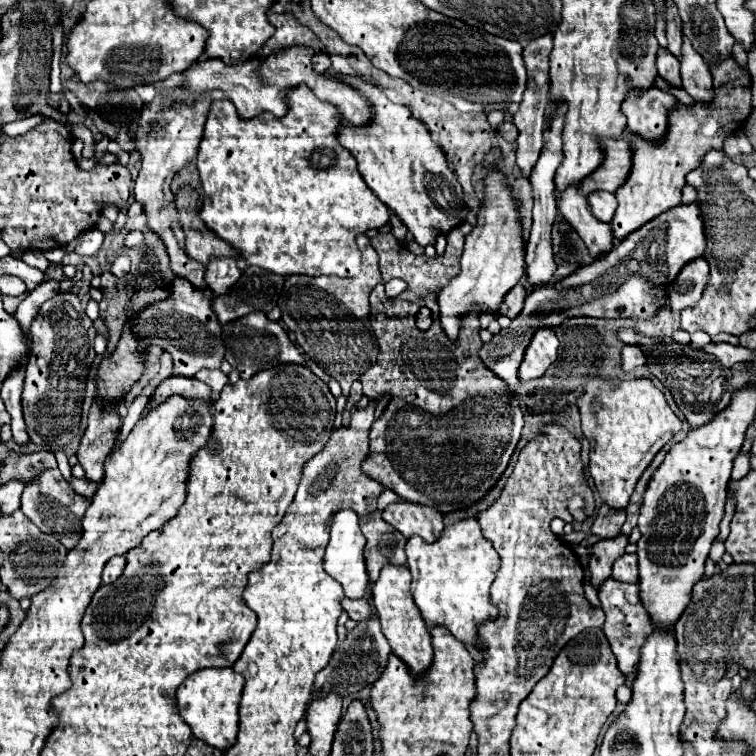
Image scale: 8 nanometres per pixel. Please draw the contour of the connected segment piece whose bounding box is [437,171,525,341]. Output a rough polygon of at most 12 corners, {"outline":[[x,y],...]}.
{"outline":[[503,173],[465,239],[461,273],[437,297],[457,339],[459,317],[497,311],[525,269],[517,201]]}

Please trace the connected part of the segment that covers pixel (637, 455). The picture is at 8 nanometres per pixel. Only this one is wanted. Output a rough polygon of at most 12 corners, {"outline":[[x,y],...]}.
{"outline":[[591,377],[577,399],[601,499],[625,509],[681,429],[651,379]]}

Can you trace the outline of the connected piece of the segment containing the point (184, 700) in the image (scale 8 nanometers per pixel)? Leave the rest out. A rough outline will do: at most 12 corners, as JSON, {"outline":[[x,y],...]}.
{"outline":[[199,669],[177,689],[193,735],[227,749],[237,737],[243,675]]}

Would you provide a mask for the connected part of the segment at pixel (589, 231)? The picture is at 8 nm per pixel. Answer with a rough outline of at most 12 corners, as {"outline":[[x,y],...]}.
{"outline":[[575,185],[555,189],[559,211],[591,255],[609,253],[611,227],[593,217]]}

